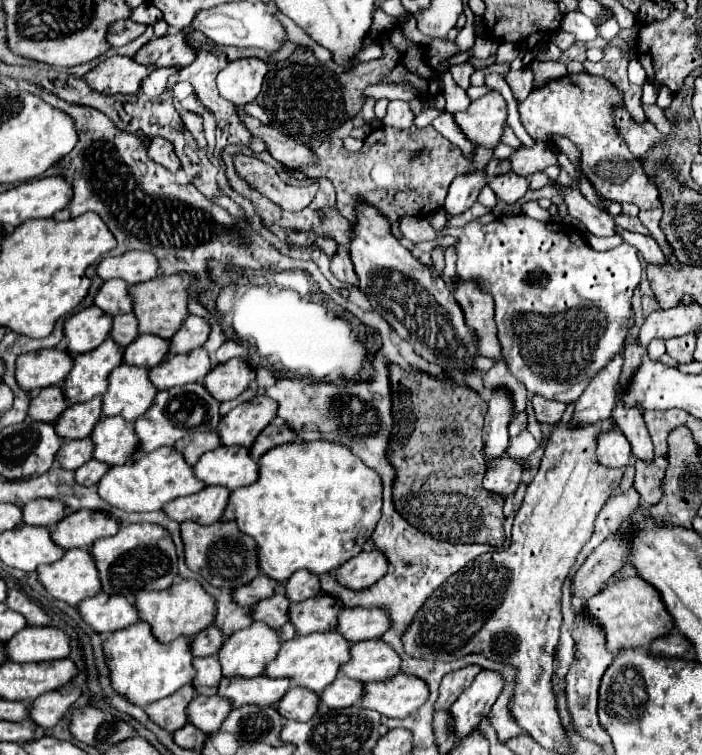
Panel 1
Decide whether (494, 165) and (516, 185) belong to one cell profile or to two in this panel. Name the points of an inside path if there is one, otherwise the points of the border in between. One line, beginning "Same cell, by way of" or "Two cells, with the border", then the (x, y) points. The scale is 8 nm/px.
Two cells, with the border (489, 180), (493, 179), (495, 176), (506, 174), (507, 172), (511, 171)

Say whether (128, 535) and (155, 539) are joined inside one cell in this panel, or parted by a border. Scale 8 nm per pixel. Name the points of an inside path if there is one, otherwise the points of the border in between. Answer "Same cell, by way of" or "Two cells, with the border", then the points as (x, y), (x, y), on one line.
Same cell, by way of (141, 535)

